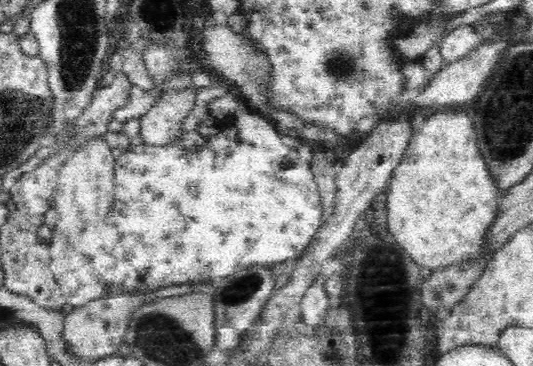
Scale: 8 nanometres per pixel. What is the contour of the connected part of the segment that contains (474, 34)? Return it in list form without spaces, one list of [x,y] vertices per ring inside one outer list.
[[[472,24],[457,26],[444,38],[439,46],[443,63],[447,64],[457,60],[462,60],[483,45],[484,38],[482,29],[474,29]]]

